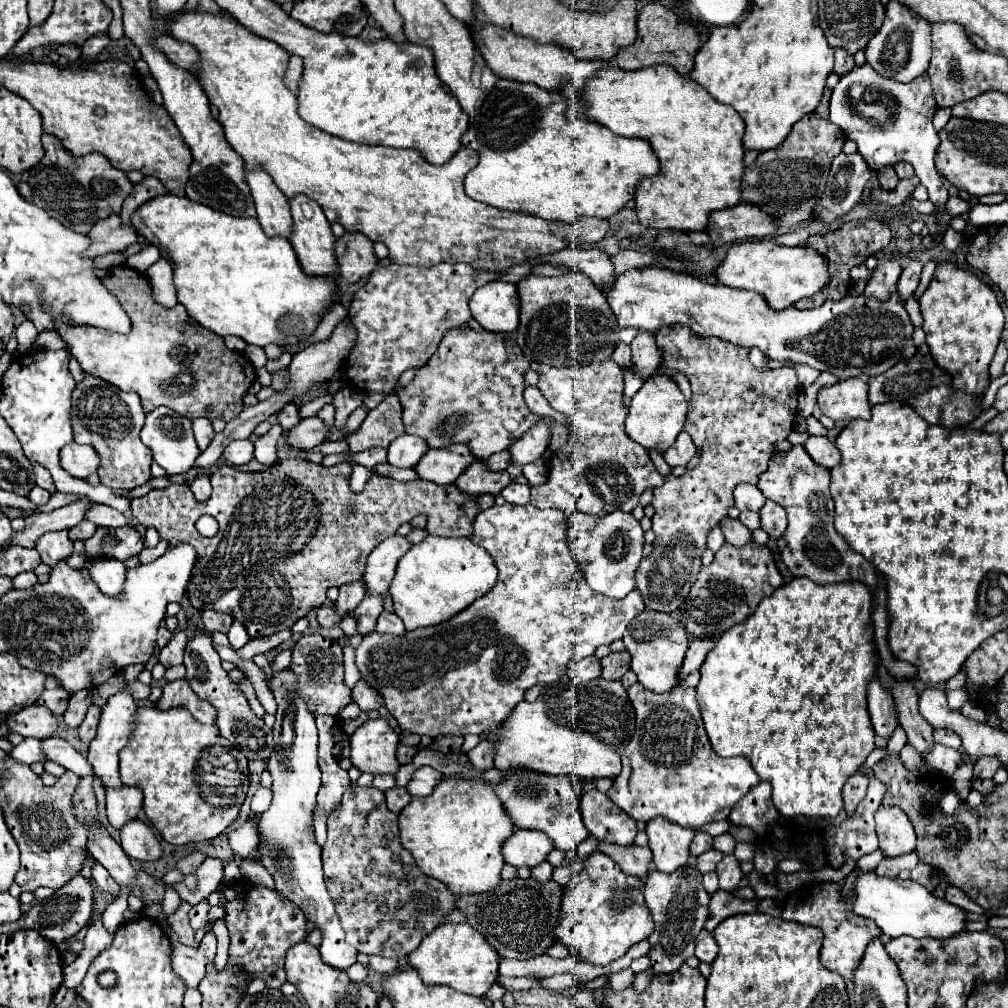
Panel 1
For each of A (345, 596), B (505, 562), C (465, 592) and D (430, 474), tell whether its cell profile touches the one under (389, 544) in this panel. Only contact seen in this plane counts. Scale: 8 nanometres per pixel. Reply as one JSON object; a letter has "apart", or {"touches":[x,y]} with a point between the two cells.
{"A":{"touches":[365,585]},"B":"apart","C":{"touches":[396,567]},"D":"apart"}

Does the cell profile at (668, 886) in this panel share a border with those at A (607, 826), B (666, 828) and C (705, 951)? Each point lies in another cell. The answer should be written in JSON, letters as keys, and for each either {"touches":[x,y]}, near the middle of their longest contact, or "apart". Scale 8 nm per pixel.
{"A":"apart","B":{"touches":[673,870]},"C":{"touches":[694,941]}}

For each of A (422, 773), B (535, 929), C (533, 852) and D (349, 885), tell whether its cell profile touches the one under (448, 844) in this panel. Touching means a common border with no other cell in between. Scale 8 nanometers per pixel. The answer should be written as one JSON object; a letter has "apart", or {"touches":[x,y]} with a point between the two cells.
{"A":{"touches":[431,792]},"B":{"touches":[479,892]},"C":{"touches":[502,846]},"D":{"touches":[416,861]}}

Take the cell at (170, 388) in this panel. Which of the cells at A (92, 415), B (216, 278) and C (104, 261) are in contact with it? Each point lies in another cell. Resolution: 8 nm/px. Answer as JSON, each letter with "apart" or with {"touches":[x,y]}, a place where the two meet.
{"A":{"touches":[118,388]},"B":{"touches":[211,331]},"C":{"touches":[117,266]}}

